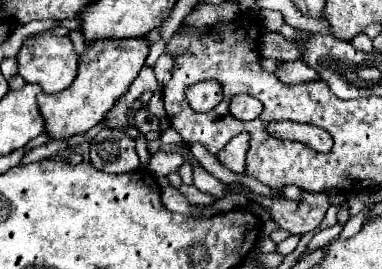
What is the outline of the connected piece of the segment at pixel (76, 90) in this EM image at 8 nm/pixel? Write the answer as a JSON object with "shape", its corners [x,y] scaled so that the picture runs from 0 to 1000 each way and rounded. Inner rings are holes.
{"shape":[[[377,141],[335,149],[262,149],[230,164],[204,230],[204,283],[183,327],[152,349],[99,349],[94,379],[120,454],[120,498],[131,520],[178,520],[204,498],[225,498],[241,468],[267,454],[283,409],[309,379],[335,320],[361,283],[387,208],[387,164]]]}

